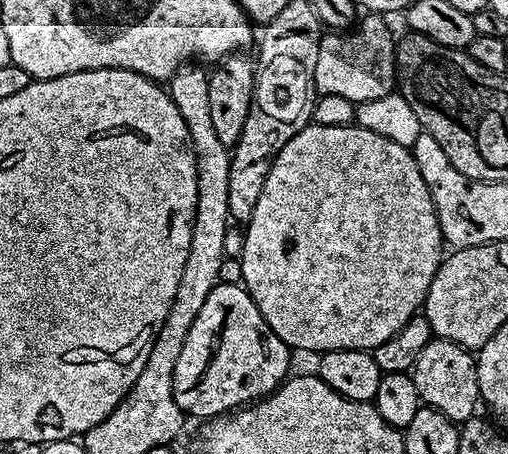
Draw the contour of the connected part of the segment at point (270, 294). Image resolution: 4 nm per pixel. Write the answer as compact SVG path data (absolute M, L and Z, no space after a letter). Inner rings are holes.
M309 124L302 128L278 152L274 164L270 168L270 176L266 176L266 185L262 188L262 197L254 208L254 216L246 223L244 234L244 251L238 254L242 266L242 285L258 304L258 312L270 324L273 332L293 351L316 350L367 350L378 348L378 344L390 340L406 320L410 320L423 307L426 292L430 292L430 280L434 280L434 272L438 272L442 261L440 246L440 225L434 212L434 204L430 200L430 192L426 188L426 180L422 180L422 172L418 172L418 164L414 164L411 149L402 144L394 144L394 140L386 140L386 136L378 136L378 132L370 132L355 124L346 126L320 126Z

